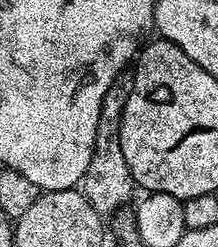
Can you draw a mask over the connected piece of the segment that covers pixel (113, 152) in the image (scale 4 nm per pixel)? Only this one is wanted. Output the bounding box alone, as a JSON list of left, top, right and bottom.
[79,76,135,216]

